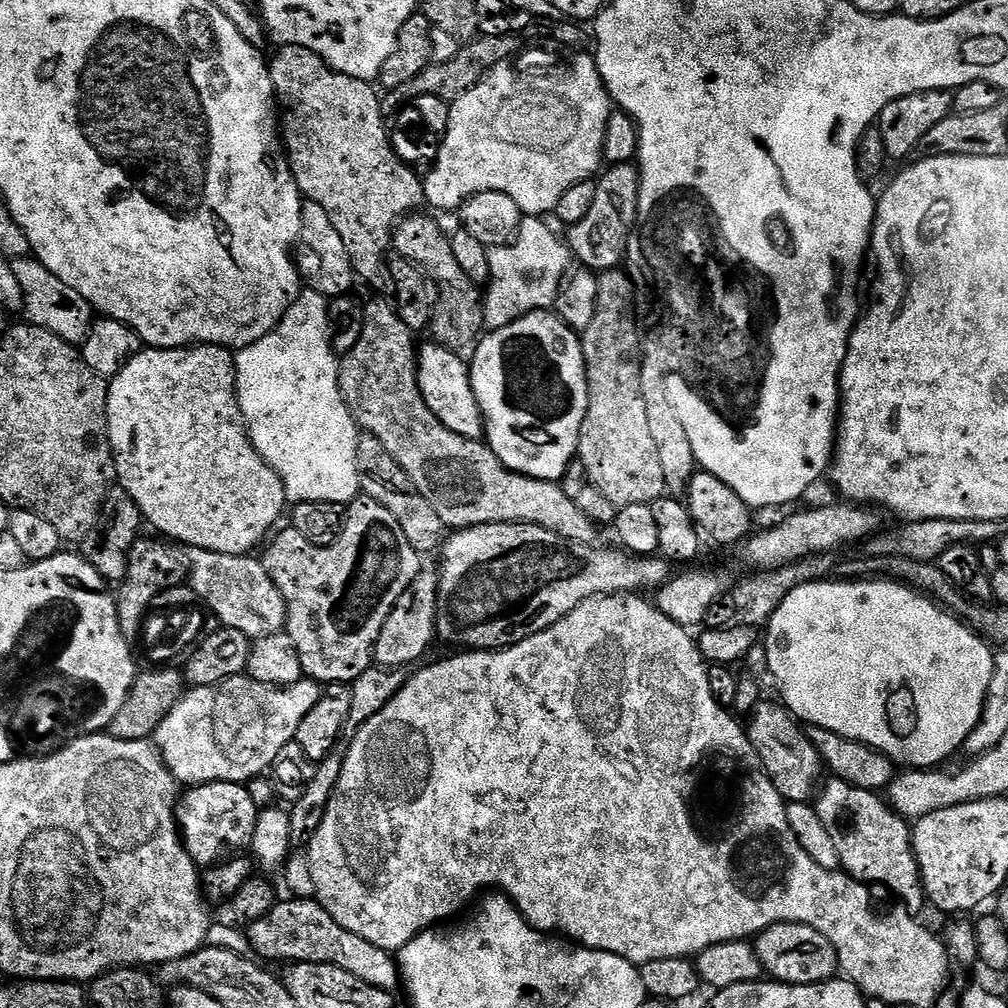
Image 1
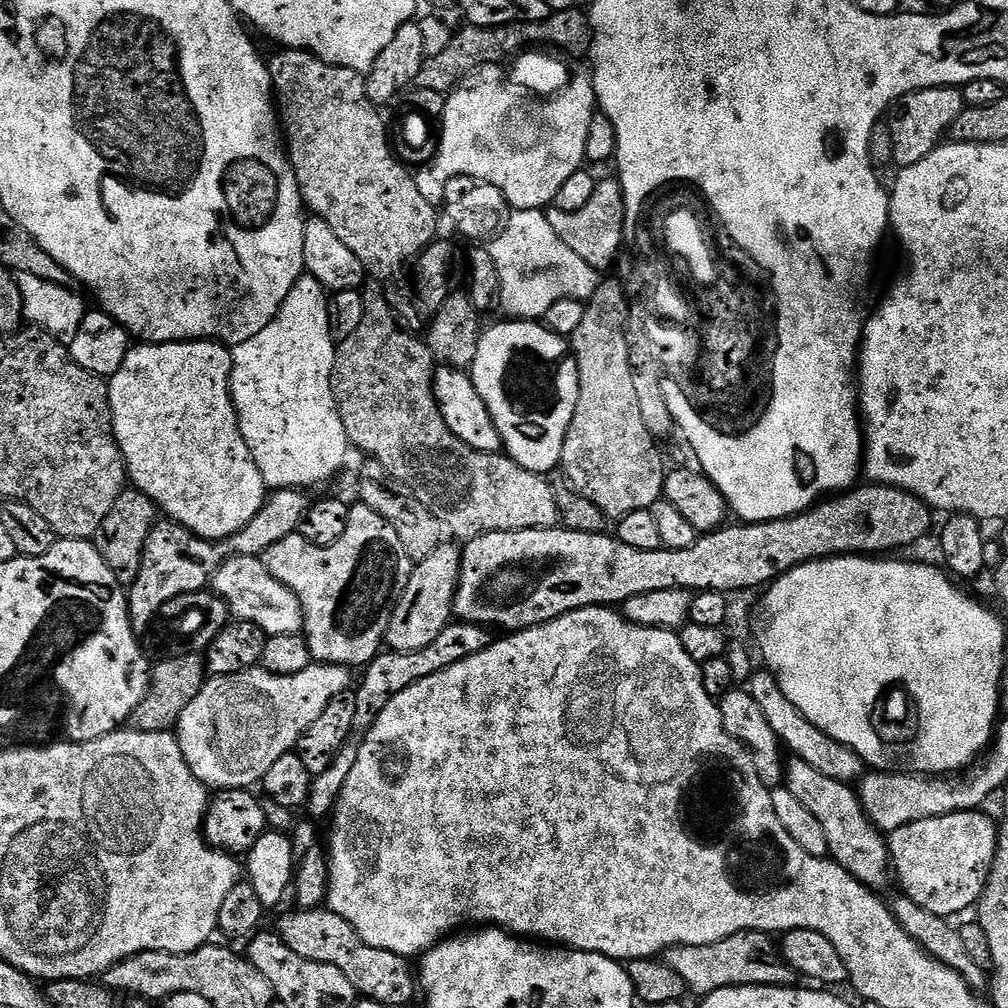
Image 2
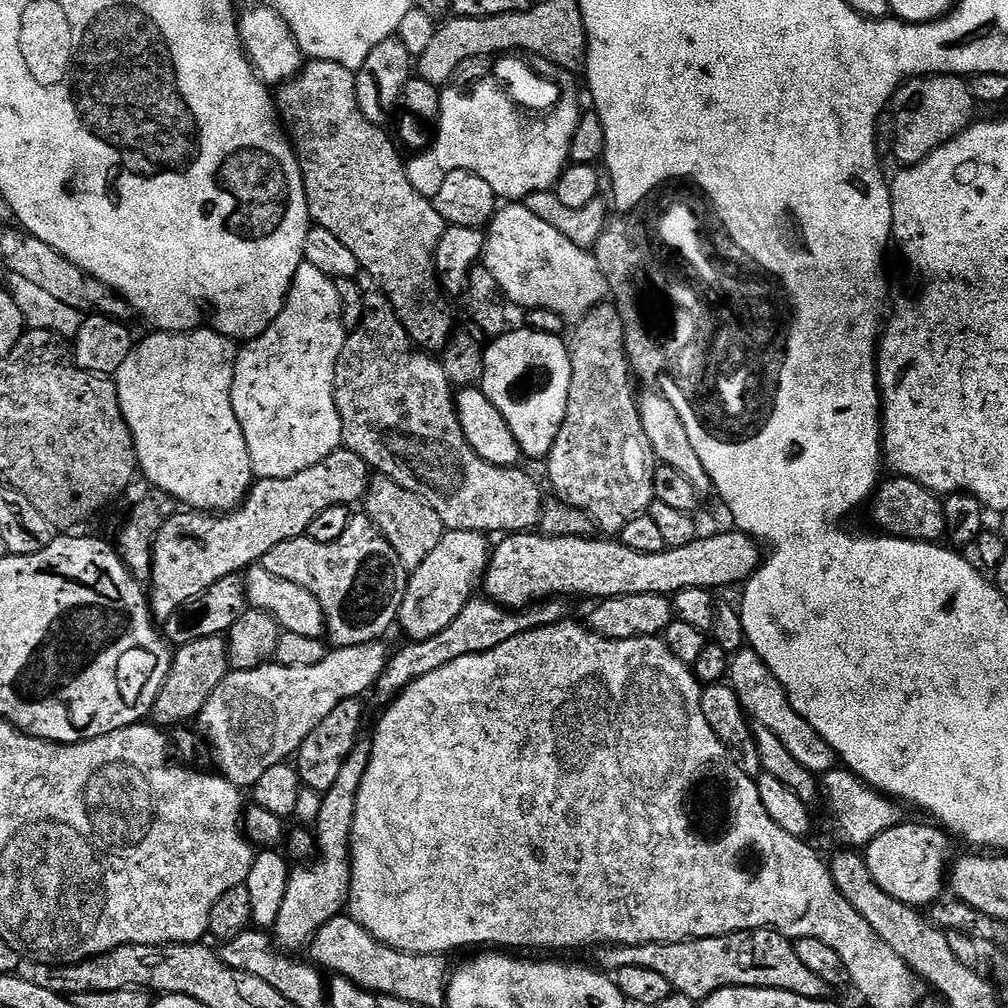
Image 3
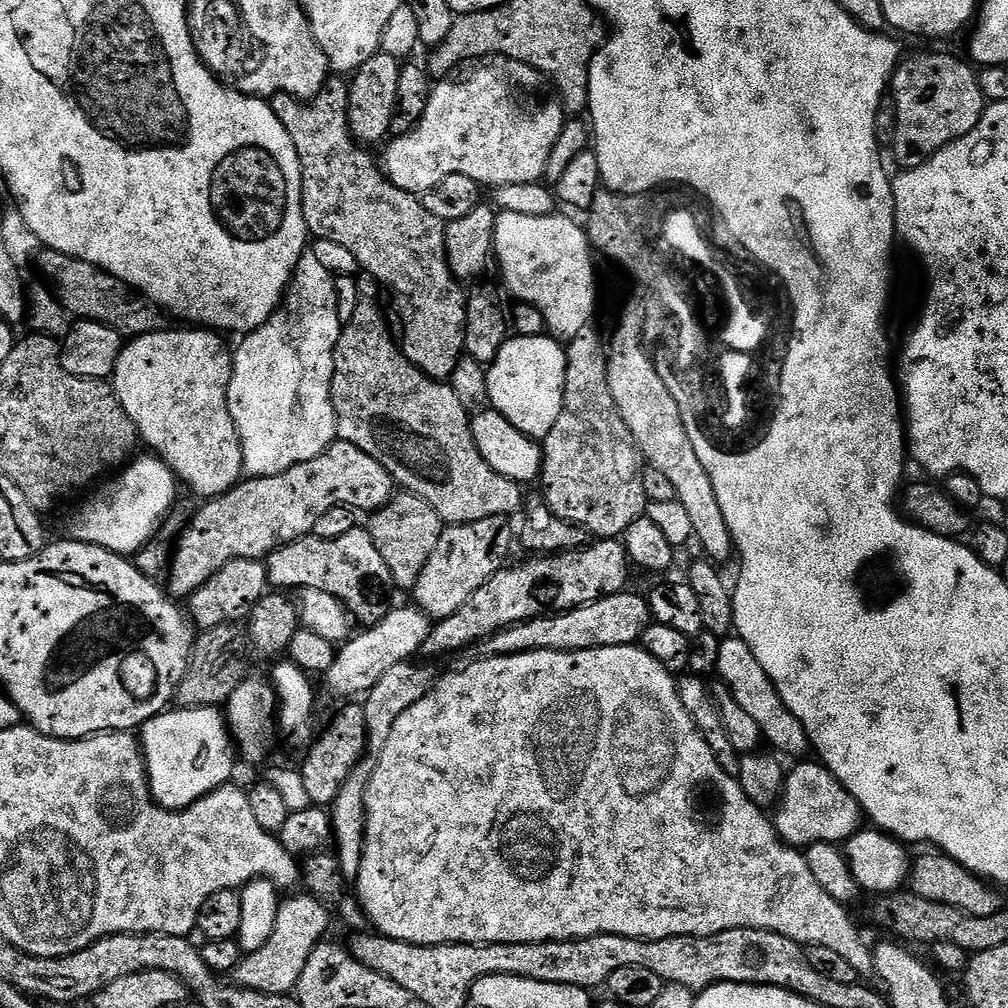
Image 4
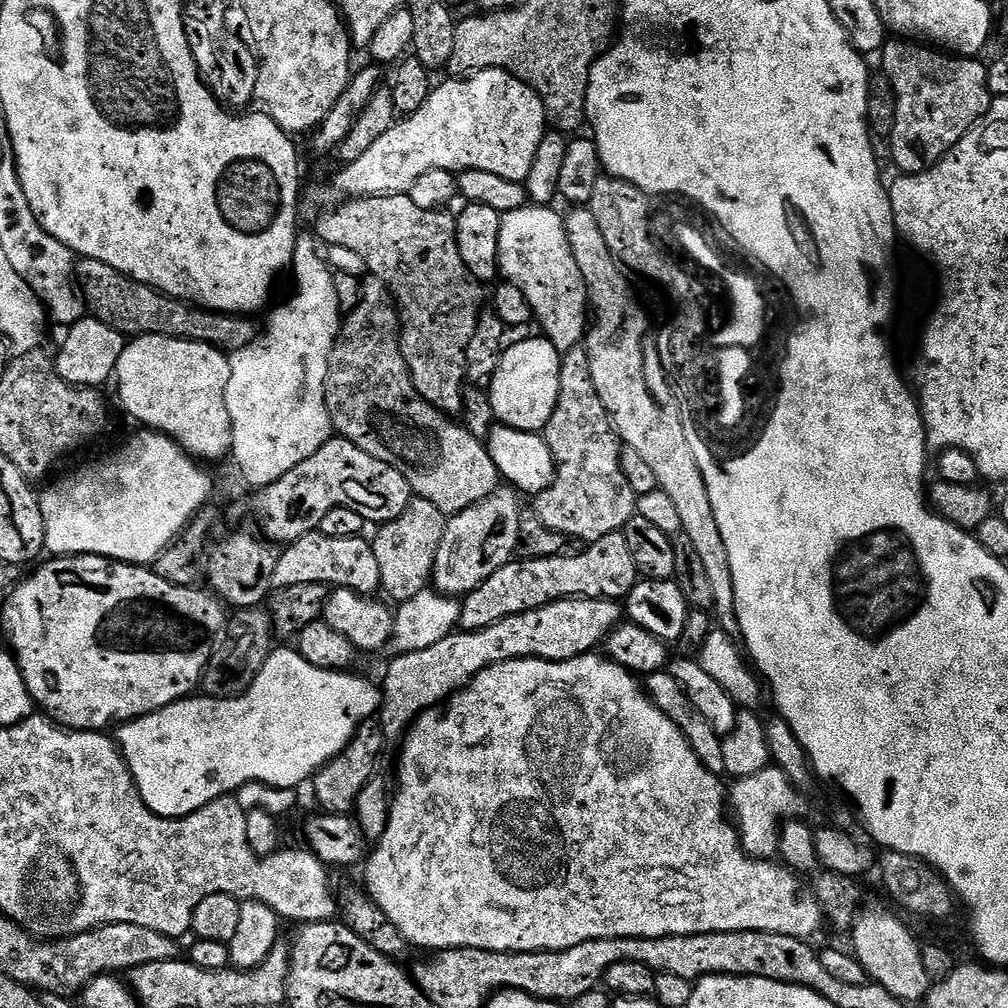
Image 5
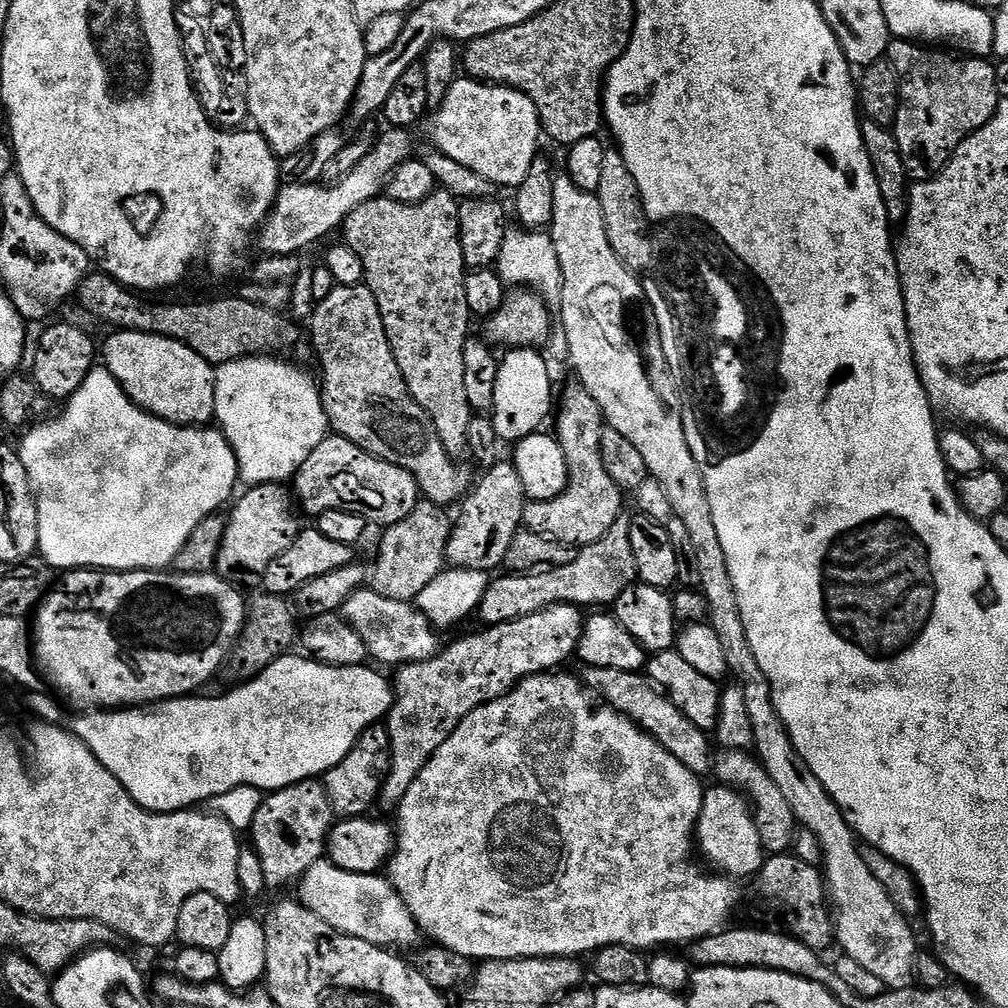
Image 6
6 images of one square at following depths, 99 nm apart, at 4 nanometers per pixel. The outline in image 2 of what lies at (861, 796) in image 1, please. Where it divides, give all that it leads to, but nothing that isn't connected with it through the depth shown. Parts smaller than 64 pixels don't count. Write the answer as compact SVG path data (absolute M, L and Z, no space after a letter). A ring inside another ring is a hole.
M794 755L787 757L786 775L782 784L790 790L790 794L794 794L794 798L798 798L798 802L802 802L802 806L806 806L806 810L810 810L810 814L814 814L814 818L818 818L818 822L822 822L822 831L825 832L828 843L828 856L831 859L842 865L859 884L866 885L870 890L881 890L880 888L887 886L888 880L890 884L890 861L885 833L879 832L870 823L868 816L860 806L857 789L852 784L843 784L834 778L826 778L826 774L814 770L810 762L802 762L800 756Z

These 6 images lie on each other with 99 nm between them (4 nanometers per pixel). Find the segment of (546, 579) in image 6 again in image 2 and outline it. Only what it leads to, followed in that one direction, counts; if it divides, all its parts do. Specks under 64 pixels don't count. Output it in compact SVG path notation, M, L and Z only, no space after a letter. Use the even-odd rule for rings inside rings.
M449 622L422 650L406 650L405 652L393 652L391 650L381 650L369 664L365 664L362 669L364 677L355 685L356 711L354 713L354 723L350 726L350 734L346 737L346 742L342 750L330 762L330 766L322 774L312 777L310 794L306 805L306 812L313 821L327 821L336 810L336 803L342 794L342 786L346 786L346 778L350 778L350 770L354 770L354 762L358 762L358 750L362 750L362 742L366 742L366 734L378 722L378 714L390 706L390 698L402 694L414 682L422 678L430 678L430 674L438 674L466 658L474 658L474 654L482 654L494 642L494 636L489 629L483 628L481 624L466 624L463 622Z

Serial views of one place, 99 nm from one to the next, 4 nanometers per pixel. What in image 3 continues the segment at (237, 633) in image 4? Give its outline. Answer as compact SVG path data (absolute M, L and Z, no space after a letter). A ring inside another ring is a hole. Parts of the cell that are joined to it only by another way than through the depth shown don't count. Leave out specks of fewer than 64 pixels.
M224 636L198 638L198 642L179 645L173 651L170 674L158 694L150 713L151 723L161 730L179 729L187 720L195 721L206 706L210 694L218 690L218 682L228 676L228 642Z

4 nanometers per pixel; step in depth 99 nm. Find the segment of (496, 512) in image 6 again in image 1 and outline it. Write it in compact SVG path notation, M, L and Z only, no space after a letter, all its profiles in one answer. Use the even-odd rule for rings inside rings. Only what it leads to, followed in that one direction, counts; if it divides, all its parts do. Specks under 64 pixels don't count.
M421 570L414 582L402 590L398 602L390 610L390 618L386 618L386 626L382 626L382 634L378 634L378 642L374 646L374 660L382 668L405 668L412 666L428 652L428 647L436 640L436 607L438 606L438 586L440 577L435 571Z

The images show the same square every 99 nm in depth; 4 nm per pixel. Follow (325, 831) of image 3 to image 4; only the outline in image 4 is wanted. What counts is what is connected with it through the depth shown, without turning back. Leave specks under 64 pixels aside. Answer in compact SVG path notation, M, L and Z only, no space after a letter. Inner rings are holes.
M407 662L391 667L382 678L378 678L378 682L366 693L366 699L363 701L368 745L363 758L358 762L358 766L354 766L350 778L346 780L342 790L338 792L338 798L334 798L330 806L334 852L339 857L341 872L345 878L360 875L366 842L366 786L370 786L370 778L374 778L378 758L382 758L382 749L390 739L390 729L393 728L394 722L398 722L401 714L406 714L406 710L410 710L414 702L418 702L427 694L434 683L431 670L416 663ZM311 894L292 896L281 899L278 910L278 922L274 922L274 934L266 941L262 950L247 953L240 965L230 973L231 983L238 988L254 990L262 994L286 996L295 993L298 982L302 978L302 970L306 970L306 962L310 962L310 954L325 939L328 927L334 922L329 905L316 899Z

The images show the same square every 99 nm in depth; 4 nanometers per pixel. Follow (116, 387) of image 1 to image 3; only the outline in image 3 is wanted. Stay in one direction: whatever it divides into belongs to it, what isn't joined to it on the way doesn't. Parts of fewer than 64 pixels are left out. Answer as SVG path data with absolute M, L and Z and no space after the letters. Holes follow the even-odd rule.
M197 328L195 332L153 331L148 335L152 336L133 347L114 377L118 402L134 440L139 475L145 476L155 491L164 492L185 509L230 512L243 504L254 483L250 450L246 450L246 438L242 426L238 426L232 401L237 341L211 328Z

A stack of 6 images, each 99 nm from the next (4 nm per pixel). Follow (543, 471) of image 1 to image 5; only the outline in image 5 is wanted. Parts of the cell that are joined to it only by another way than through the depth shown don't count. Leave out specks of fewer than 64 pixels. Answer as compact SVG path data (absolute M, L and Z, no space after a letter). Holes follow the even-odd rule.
M547 338L509 343L500 356L498 370L486 391L494 406L497 421L503 427L523 432L543 433L558 402L562 353Z

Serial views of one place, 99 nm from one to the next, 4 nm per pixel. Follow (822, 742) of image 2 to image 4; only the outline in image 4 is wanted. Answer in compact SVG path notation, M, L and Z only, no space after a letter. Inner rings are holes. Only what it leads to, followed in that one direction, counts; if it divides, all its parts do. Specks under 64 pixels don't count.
M721 639L715 675L718 677L719 683L725 684L730 690L730 694L734 694L734 702L738 702L738 706L742 706L742 710L746 710L746 714L750 714L750 718L754 718L754 722L758 722L758 730L762 730L769 749L777 748L777 750L772 750L779 753L781 757L800 756L796 758L804 758L807 757L804 755L809 755L808 735L802 722L798 722L798 718L794 718L794 714L790 714L786 702L782 702L774 682L770 678L770 674L766 674L766 670L762 670L762 662L758 662L758 658L754 658L754 650L750 650L750 646L746 646L744 640Z

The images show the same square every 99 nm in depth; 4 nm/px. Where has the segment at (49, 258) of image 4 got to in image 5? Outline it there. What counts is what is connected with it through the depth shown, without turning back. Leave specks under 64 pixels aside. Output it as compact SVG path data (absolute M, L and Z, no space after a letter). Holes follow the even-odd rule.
M77 259L74 284L84 304L91 309L96 319L125 338L173 336L183 340L206 342L221 350L235 350L252 343L258 335L258 328L248 321L251 319L247 315L232 316L228 312L208 312L194 304L185 304L183 300L173 300L157 288L146 286L114 270L114 266L106 266L106 262Z

